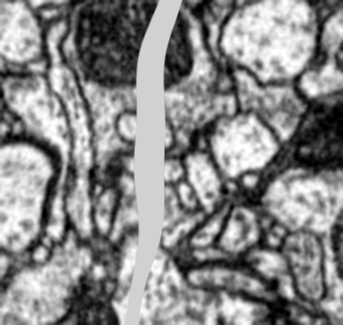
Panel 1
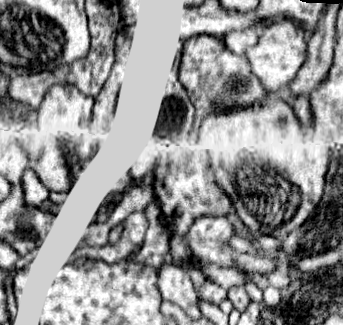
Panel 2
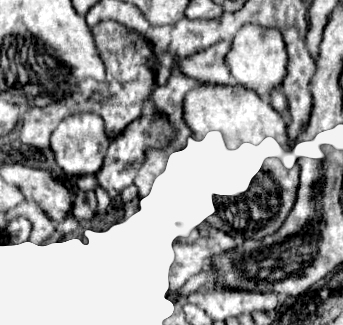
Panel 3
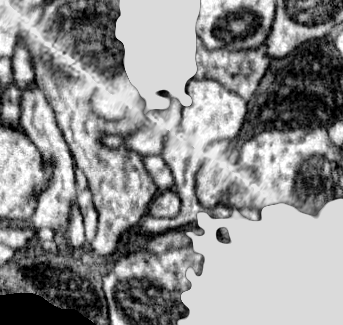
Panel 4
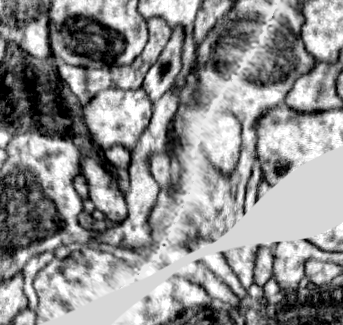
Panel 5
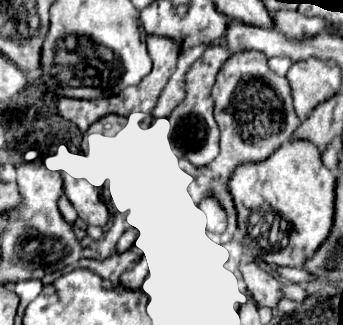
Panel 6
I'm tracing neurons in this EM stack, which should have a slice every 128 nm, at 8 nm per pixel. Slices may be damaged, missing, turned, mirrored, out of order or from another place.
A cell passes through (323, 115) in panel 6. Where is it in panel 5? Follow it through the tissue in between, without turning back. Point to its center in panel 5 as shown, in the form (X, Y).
(314, 95)

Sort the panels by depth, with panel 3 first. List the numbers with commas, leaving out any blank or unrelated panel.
3, 2, 6, 5, 4, 1

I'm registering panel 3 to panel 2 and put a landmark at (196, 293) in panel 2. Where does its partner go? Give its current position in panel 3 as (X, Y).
(184, 309)

